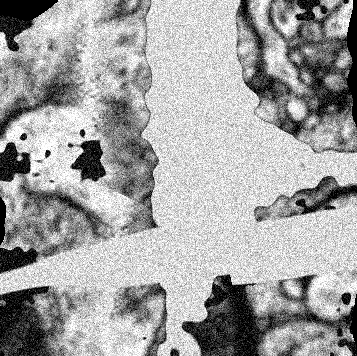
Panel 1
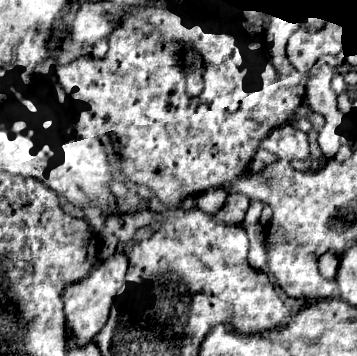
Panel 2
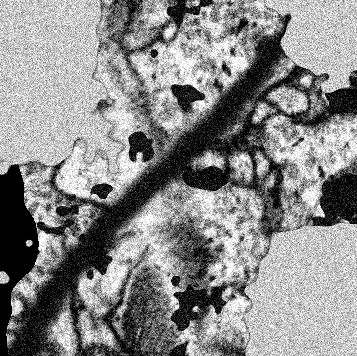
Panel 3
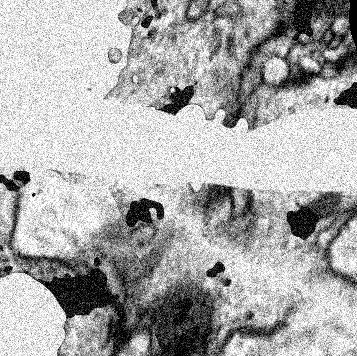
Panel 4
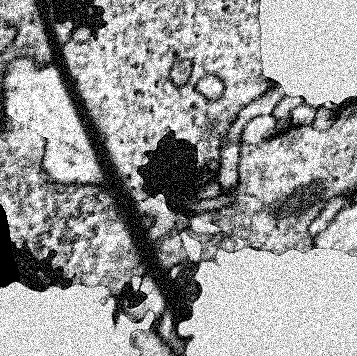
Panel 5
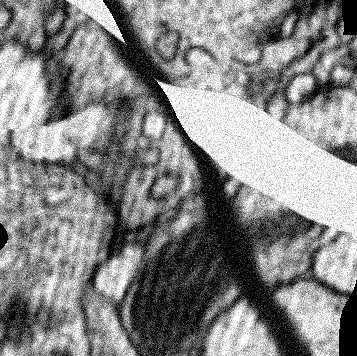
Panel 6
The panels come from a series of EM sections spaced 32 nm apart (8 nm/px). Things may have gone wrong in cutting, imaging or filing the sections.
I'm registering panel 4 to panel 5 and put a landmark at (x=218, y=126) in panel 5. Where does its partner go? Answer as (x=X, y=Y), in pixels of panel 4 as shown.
(x=241, y=57)

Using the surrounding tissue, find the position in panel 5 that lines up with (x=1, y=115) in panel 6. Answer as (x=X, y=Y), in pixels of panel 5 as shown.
(x=35, y=107)

